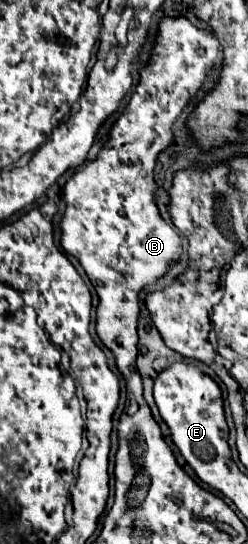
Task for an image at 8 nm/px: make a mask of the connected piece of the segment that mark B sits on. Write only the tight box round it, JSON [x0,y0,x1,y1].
[60,17,220,357]

